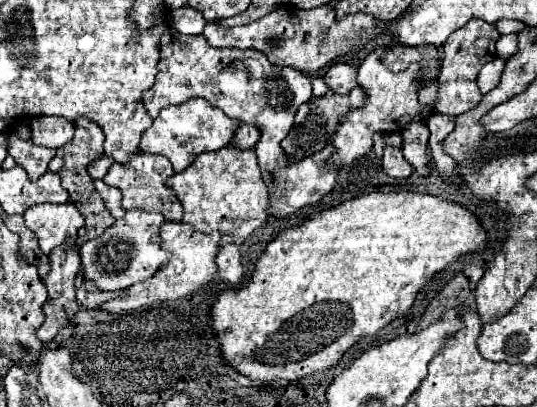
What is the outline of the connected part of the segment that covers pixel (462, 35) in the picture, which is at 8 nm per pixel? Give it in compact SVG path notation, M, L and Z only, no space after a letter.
M470 21L462 29L454 31L452 37L444 43L444 57L442 57L442 71L440 71L440 91L438 91L438 113L444 115L460 115L468 109L474 109L478 101L482 99L482 93L476 85L476 77L486 65L486 61L492 61L496 57L496 39L500 37L496 25L486 21Z

